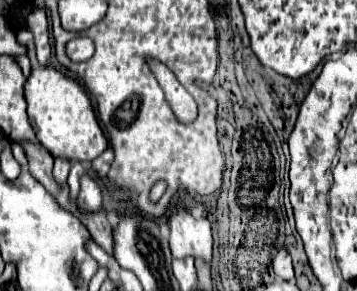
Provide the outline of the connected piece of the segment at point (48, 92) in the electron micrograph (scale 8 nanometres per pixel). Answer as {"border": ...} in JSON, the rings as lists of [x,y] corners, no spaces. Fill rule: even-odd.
{"border":[[[18,29],[16,39],[28,47],[28,57],[32,61],[32,75],[28,77],[24,89],[28,101],[28,117],[32,127],[36,129],[38,141],[56,157],[64,157],[70,161],[94,161],[108,147],[108,139],[102,133],[86,89],[78,79],[68,77],[50,65],[38,63],[34,35],[30,31]]]}

